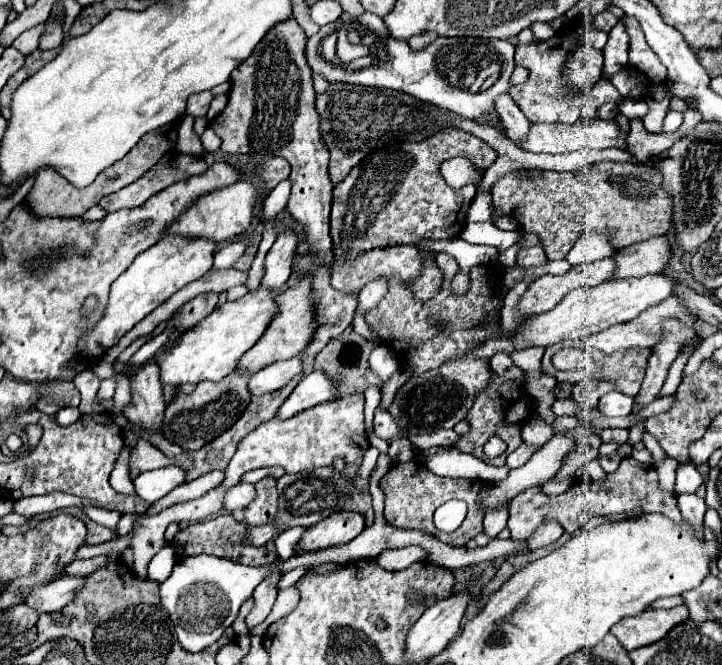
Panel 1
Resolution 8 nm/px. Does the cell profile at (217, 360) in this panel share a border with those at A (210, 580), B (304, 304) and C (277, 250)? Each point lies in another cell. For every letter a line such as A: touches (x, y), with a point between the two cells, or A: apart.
A: apart
B: touches (261, 334)
C: touches (268, 289)

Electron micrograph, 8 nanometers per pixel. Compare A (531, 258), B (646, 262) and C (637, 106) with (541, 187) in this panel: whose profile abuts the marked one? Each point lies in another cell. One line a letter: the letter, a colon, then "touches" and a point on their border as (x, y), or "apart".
A: touches (544, 251)
B: touches (642, 241)
C: apart

